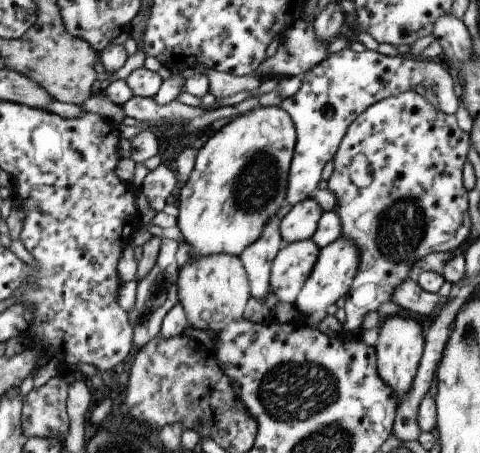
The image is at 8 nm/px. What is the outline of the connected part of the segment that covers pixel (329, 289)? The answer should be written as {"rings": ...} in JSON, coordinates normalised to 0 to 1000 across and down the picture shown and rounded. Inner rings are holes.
{"rings":[[[702,525],[692,539],[665,552],[663,574],[625,638],[613,671],[623,680],[625,695],[679,687],[688,671],[696,671],[713,653],[729,645],[729,634],[748,589],[748,547],[733,528]]]}

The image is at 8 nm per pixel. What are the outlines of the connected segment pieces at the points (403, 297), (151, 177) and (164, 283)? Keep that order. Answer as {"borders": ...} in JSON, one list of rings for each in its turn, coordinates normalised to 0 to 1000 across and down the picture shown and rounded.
{"borders":[[[[850,609],[819,640],[813,664],[829,671],[842,689],[871,700],[896,698],[896,689],[908,673],[919,673],[921,662],[913,649],[888,645],[867,618]]],[[[338,360],[308,380],[294,404],[294,424],[300,426],[308,442],[308,450],[317,464],[333,468],[342,464],[348,444],[358,428],[369,426],[363,415],[369,411],[365,382]]],[[[338,528],[319,594],[310,596],[298,616],[285,620],[281,678],[269,689],[269,709],[277,724],[277,759],[283,759],[285,773],[331,740],[340,702],[373,667],[369,618],[375,587],[367,576],[369,547],[371,536],[360,528]]]]}

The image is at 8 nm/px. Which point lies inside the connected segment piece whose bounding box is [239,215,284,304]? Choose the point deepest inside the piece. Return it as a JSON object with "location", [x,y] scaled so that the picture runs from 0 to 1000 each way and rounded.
{"location":[535,570]}

